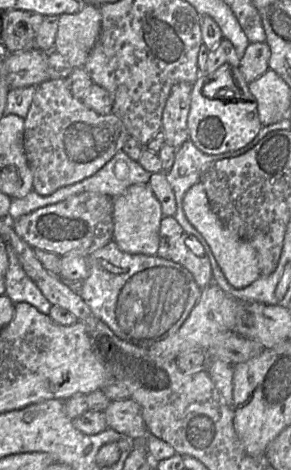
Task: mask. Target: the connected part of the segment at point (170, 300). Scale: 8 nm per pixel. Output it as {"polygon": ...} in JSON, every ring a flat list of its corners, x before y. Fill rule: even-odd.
{"polygon":[[110,241,104,247,88,254,86,258,89,273,78,286,79,295,88,305,92,313,103,323,105,323,117,337,134,345,147,348,150,344,156,341,160,341,174,335,188,318,201,296,202,289,197,285,192,274,186,268,170,259,160,258,157,255,148,256,143,254,129,254,121,251,114,241]]}

